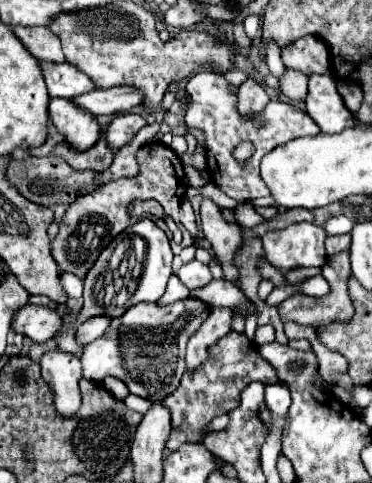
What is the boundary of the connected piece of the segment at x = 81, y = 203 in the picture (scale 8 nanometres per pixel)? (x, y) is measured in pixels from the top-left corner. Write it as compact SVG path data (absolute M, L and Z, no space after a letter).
M146 143L138 149L136 161L140 167L138 175L110 181L104 185L104 189L78 197L76 201L68 205L66 213L62 215L58 223L58 235L52 239L52 257L58 263L60 271L68 271L68 273L74 273L78 279L84 279L88 269L96 263L100 251L104 251L104 247L118 233L122 233L126 227L136 223L136 219L132 219L126 211L128 203L134 199L162 201L164 213L172 219L178 217L178 205L180 205L178 191L182 191L182 187L186 185L184 167L178 155L162 143Z

